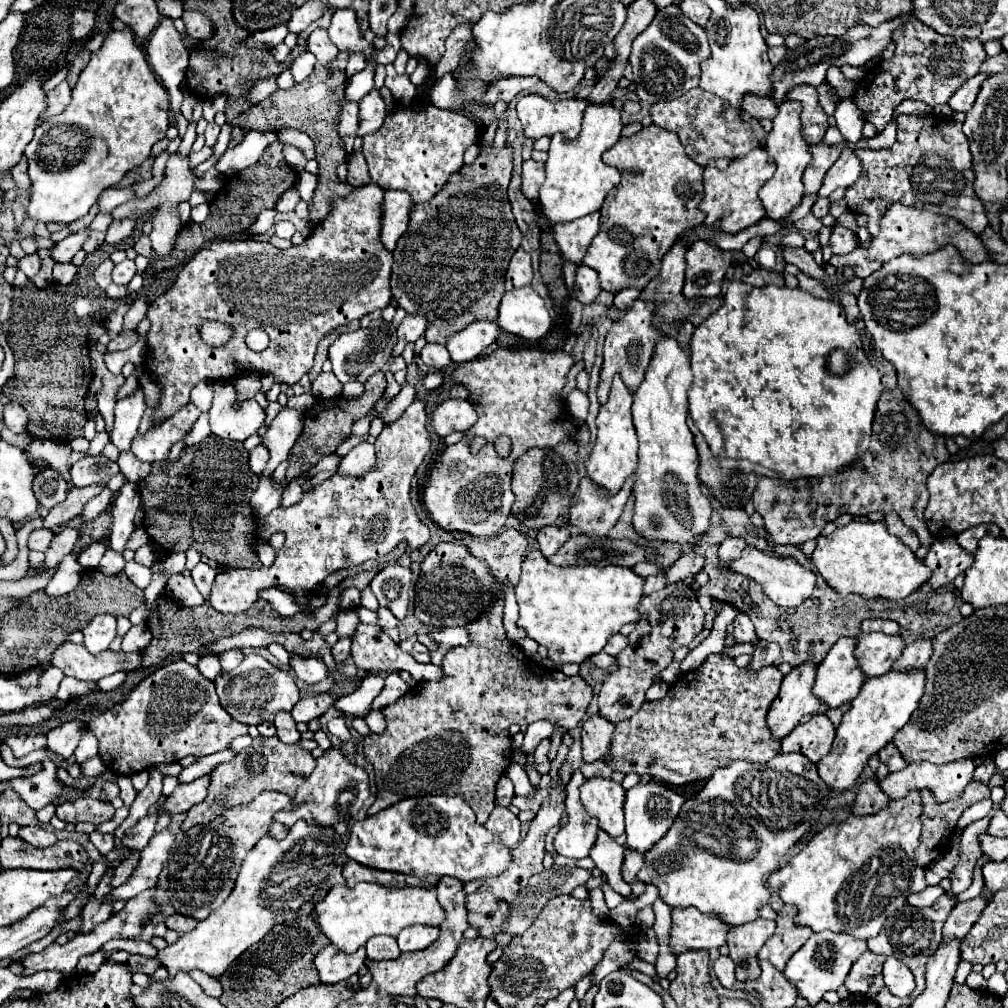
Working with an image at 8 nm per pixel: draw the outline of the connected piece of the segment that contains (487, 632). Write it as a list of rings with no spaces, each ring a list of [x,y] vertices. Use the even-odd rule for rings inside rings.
[[[504,529],[502,533],[482,539],[468,545],[468,551],[480,561],[488,563],[488,571],[494,573],[500,583],[500,597],[496,597],[496,605],[492,609],[484,609],[484,613],[466,625],[470,641],[464,647],[454,647],[444,657],[444,677],[440,681],[420,681],[398,701],[382,707],[382,715],[386,719],[384,733],[370,733],[364,737],[364,757],[372,763],[378,783],[376,801],[370,807],[370,815],[386,809],[392,803],[398,803],[408,797],[426,795],[462,795],[464,801],[474,809],[476,819],[486,823],[494,809],[494,791],[496,781],[506,773],[512,761],[512,737],[508,733],[510,725],[518,723],[534,723],[538,719],[548,719],[560,727],[574,729],[588,711],[592,701],[592,687],[582,677],[568,677],[560,671],[552,671],[534,659],[530,659],[522,647],[506,637],[502,615],[504,615],[504,587],[516,585],[520,579],[520,565],[524,561],[528,541],[516,529]]]

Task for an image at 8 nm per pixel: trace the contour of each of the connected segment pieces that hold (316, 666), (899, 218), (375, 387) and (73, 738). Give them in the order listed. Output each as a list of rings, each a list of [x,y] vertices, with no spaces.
[[[290,653],[290,667],[306,683],[318,683],[328,677],[328,669],[326,669],[324,661],[320,661],[318,655],[302,657],[298,653]]]
[[[892,203],[880,219],[880,233],[876,237],[872,237],[872,243],[868,247],[868,259],[886,263],[886,261],[900,257],[904,253],[924,255],[924,253],[942,249],[946,245],[954,245],[960,251],[960,255],[970,263],[982,263],[982,261],[990,259],[988,251],[982,245],[982,241],[978,239],[978,235],[972,233],[970,229],[962,227],[958,221],[944,217],[944,215],[920,211],[916,207],[906,207],[902,203]]]
[[[378,371],[376,375],[372,375],[366,383],[364,383],[364,395],[356,397],[356,399],[346,399],[346,397],[334,397],[334,399],[318,399],[310,409],[304,411],[304,431],[300,433],[296,445],[290,449],[288,455],[288,469],[286,469],[286,481],[296,479],[298,475],[302,475],[304,471],[312,469],[322,457],[330,455],[336,451],[336,447],[350,437],[352,431],[352,423],[364,415],[370,413],[370,409],[376,405],[376,401],[382,397],[384,389],[386,389],[386,377],[382,371]]]
[[[70,721],[70,723],[62,723],[60,727],[48,731],[48,749],[62,755],[62,757],[70,757],[82,737],[84,725],[78,721]]]

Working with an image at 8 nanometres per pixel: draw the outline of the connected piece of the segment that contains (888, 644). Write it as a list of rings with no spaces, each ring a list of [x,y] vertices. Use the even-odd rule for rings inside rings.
[[[858,633],[856,657],[864,677],[880,677],[890,671],[892,663],[900,657],[904,639],[900,635],[884,633]]]

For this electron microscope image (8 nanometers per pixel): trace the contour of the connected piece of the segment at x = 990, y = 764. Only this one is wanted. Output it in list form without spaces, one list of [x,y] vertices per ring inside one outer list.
[[[990,759],[990,761],[987,761],[986,763],[984,763],[984,765],[981,765],[980,767],[977,767],[975,769],[973,774],[973,780],[981,781],[985,784],[988,784],[995,770],[995,763],[992,759]]]

